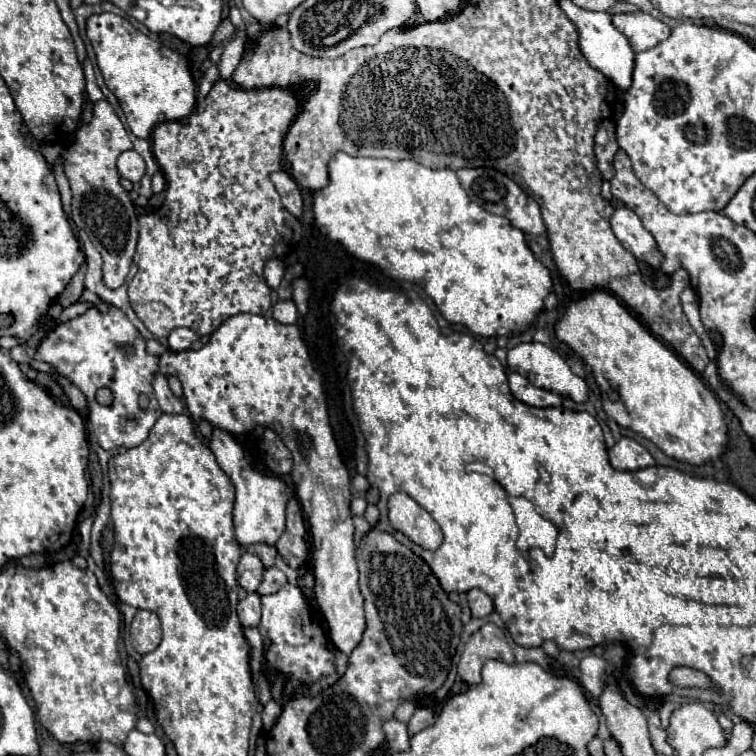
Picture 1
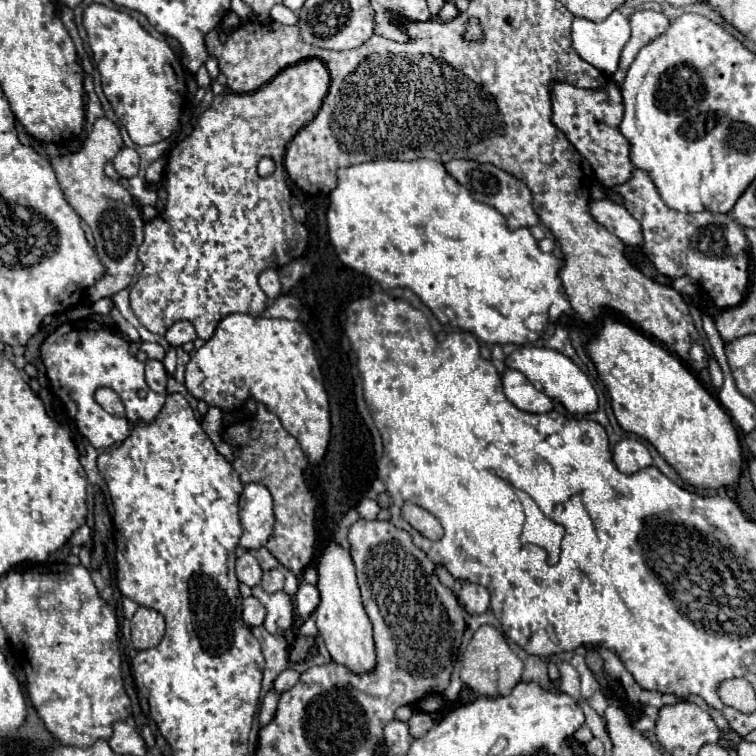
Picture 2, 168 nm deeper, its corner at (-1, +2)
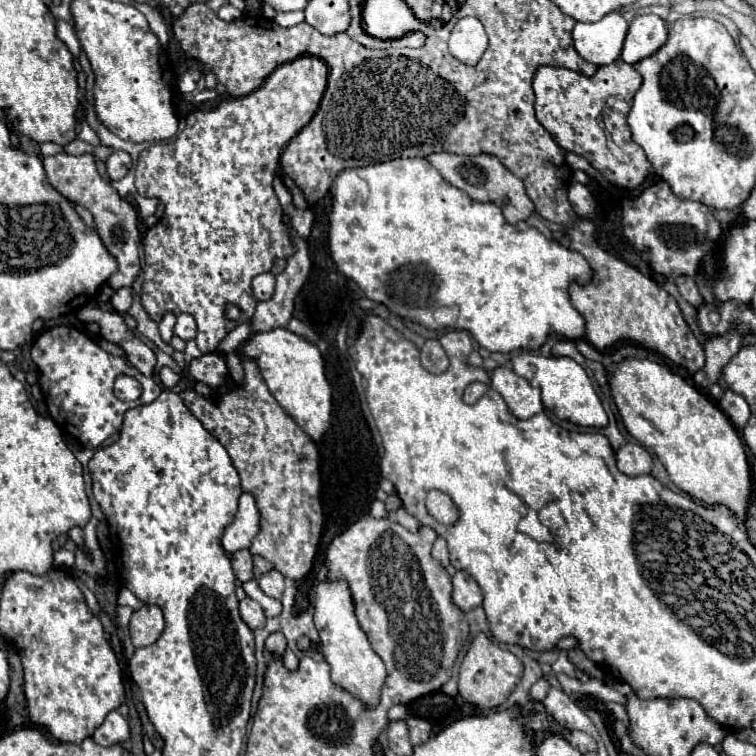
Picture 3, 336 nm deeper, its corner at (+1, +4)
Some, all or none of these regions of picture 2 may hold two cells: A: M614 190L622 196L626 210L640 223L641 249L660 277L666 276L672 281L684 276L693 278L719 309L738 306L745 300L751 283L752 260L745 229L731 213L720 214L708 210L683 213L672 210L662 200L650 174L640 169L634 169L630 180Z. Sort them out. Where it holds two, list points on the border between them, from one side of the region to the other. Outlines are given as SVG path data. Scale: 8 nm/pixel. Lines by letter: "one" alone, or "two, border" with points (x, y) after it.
A: one

